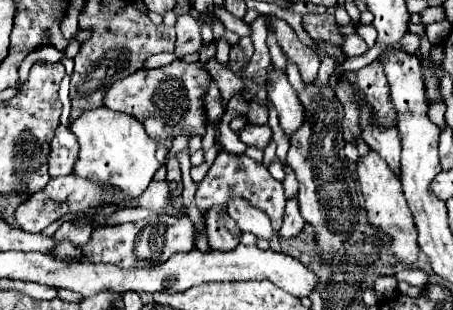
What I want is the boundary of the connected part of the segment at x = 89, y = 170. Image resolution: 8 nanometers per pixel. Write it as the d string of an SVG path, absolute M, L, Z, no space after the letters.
M107 107L91 109L71 123L71 131L79 139L75 175L111 189L103 195L101 203L117 205L121 201L139 197L151 183L155 171L161 167L161 163L155 159L155 141L131 115L109 111Z

